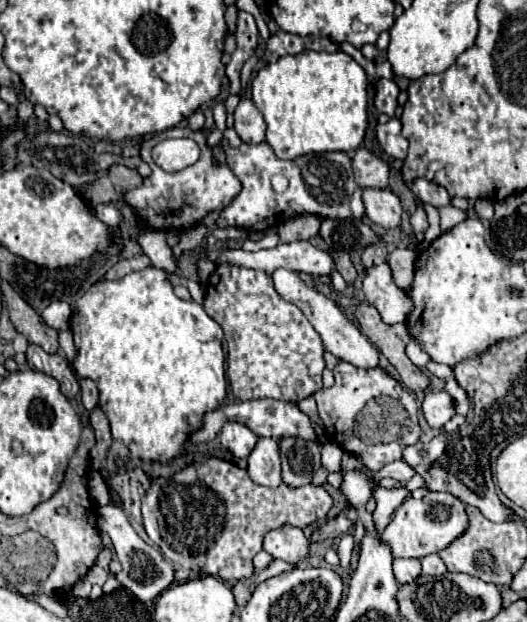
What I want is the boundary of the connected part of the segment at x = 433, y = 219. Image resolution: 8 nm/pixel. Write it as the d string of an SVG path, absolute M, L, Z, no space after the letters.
M424 203L423 205L429 222L424 241L427 241L427 243L430 244L441 235L440 216L437 208L427 203Z

